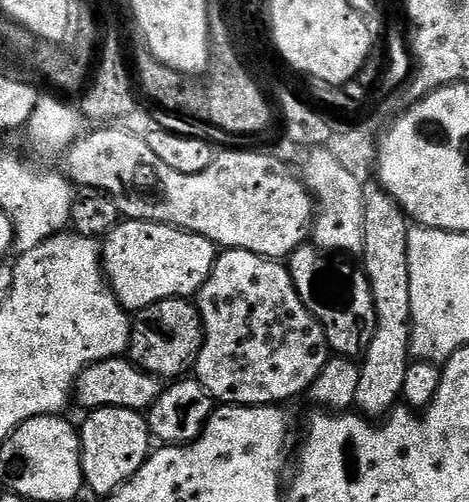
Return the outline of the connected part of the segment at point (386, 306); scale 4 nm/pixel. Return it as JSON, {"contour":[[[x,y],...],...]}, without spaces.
{"contour":[[[379,184],[364,187],[364,248],[362,269],[372,285],[374,296],[374,340],[359,363],[358,396],[355,409],[380,420],[392,413],[403,399],[406,368],[412,357],[412,313],[410,312],[410,219],[388,191]]]}

